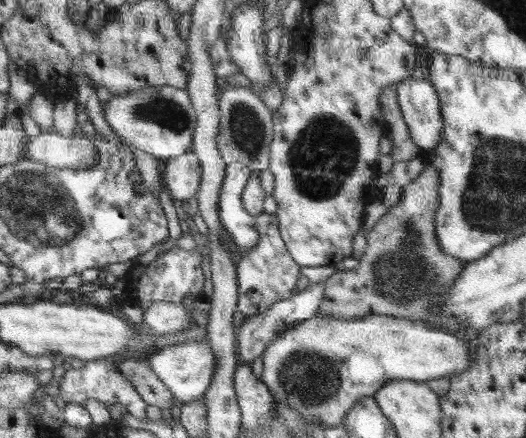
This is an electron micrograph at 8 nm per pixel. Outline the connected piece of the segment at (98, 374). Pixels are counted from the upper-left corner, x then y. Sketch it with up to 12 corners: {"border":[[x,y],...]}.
{"border":[[118,357],[67,367],[60,398],[98,400],[147,418],[147,405],[122,375]]}

